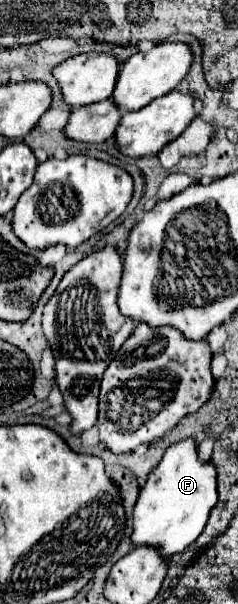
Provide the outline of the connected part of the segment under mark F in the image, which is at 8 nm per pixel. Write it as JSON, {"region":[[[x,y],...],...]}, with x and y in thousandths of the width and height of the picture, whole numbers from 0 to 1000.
{"region":[[[807,724],[714,737],[647,780],[622,786],[580,833],[563,839],[563,902],[664,902],[689,922],[773,912],[857,879],[882,846],[916,833],[908,773],[891,763],[840,763],[832,737]]]}

